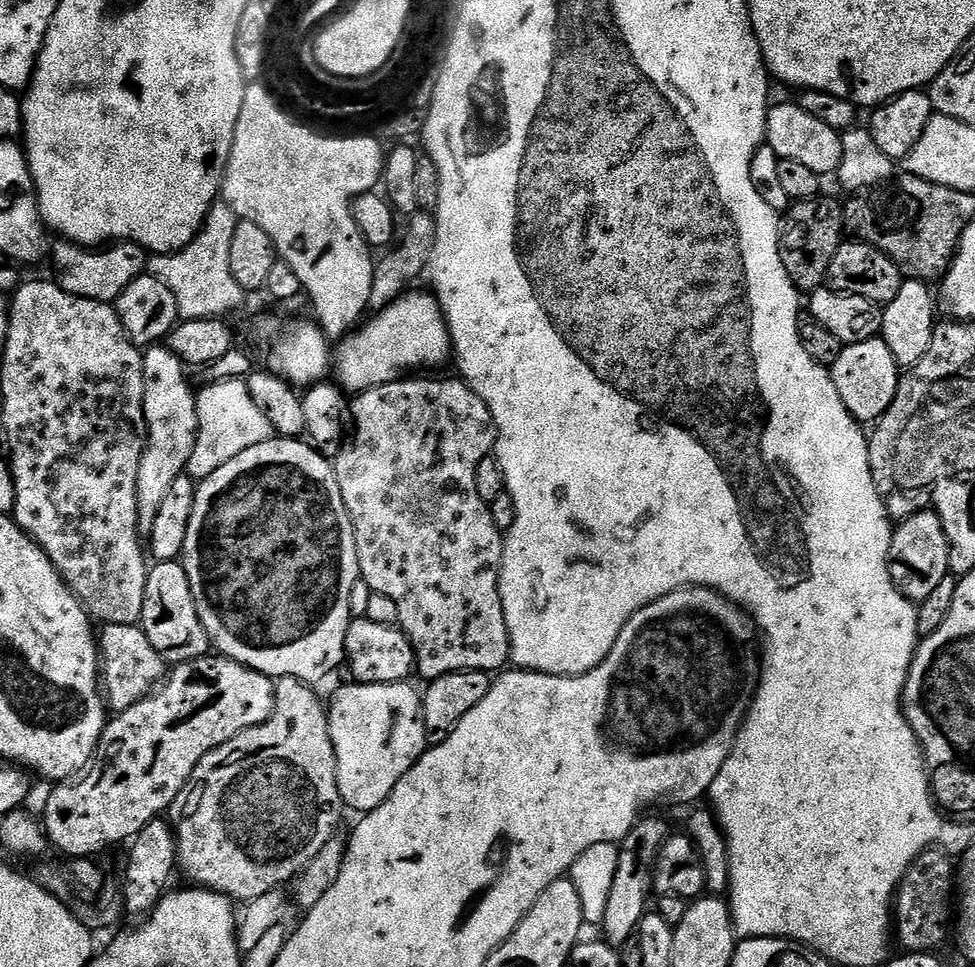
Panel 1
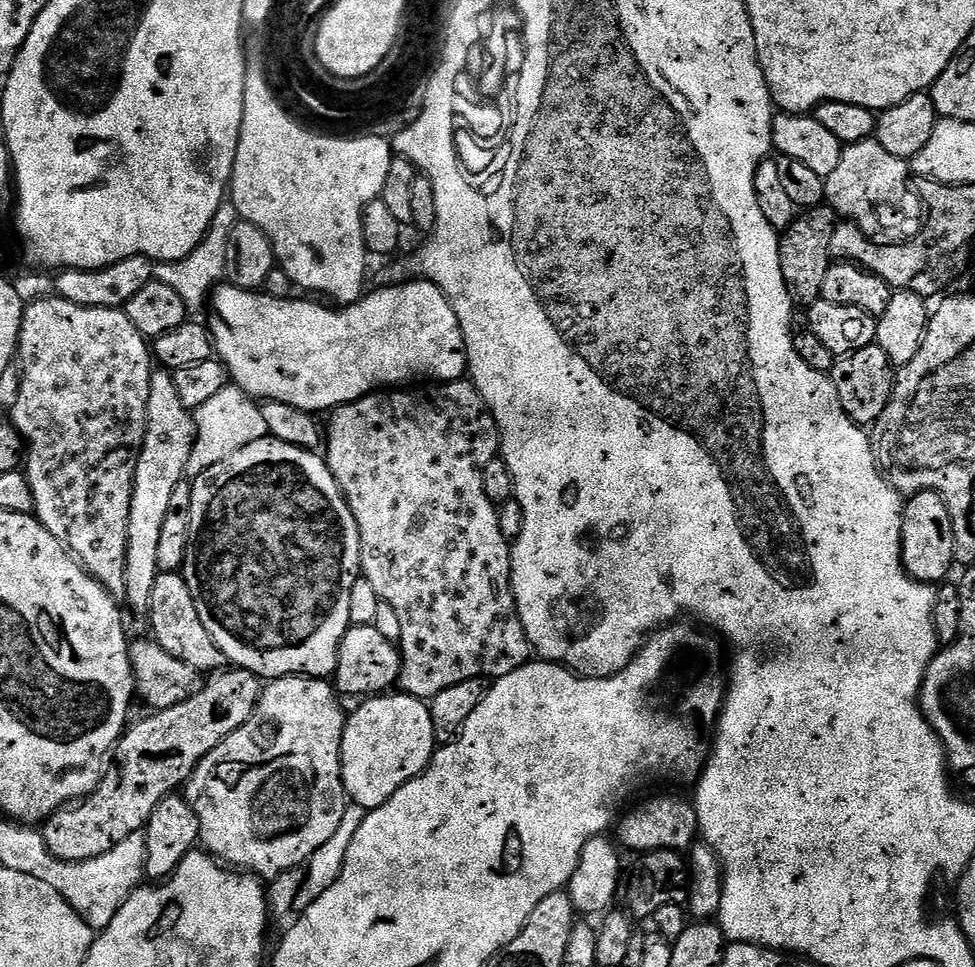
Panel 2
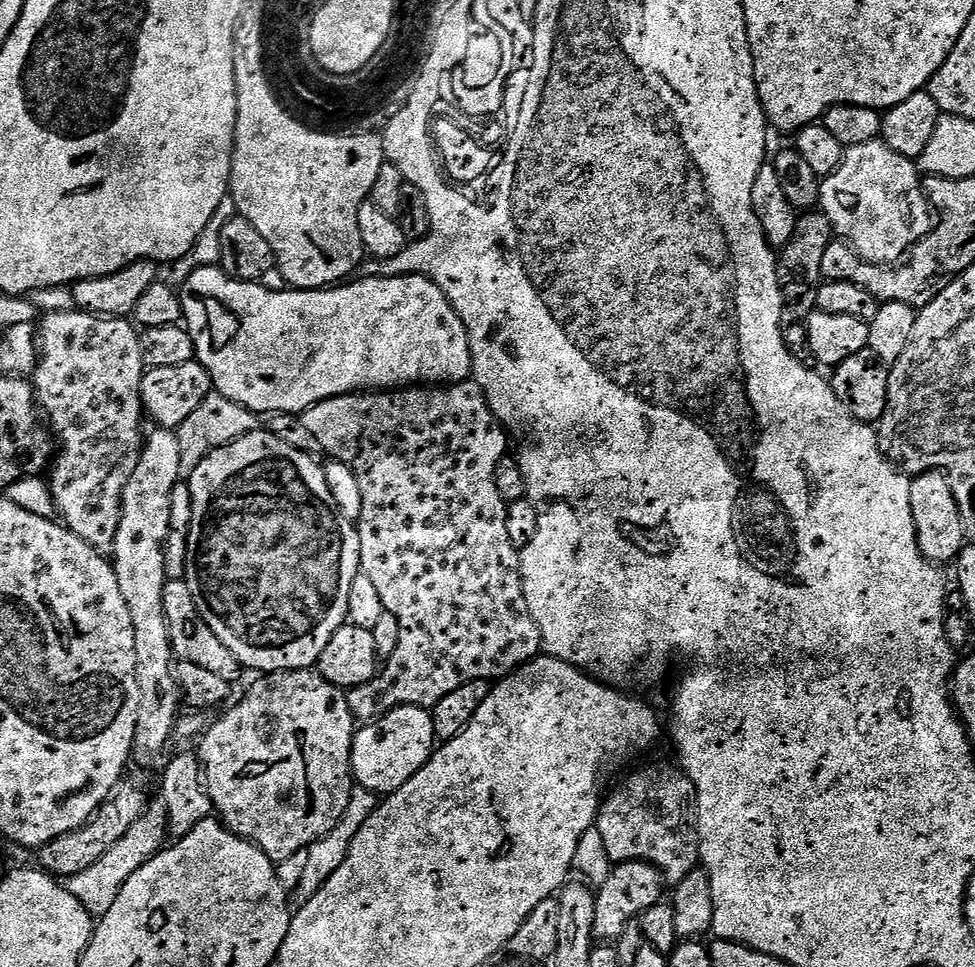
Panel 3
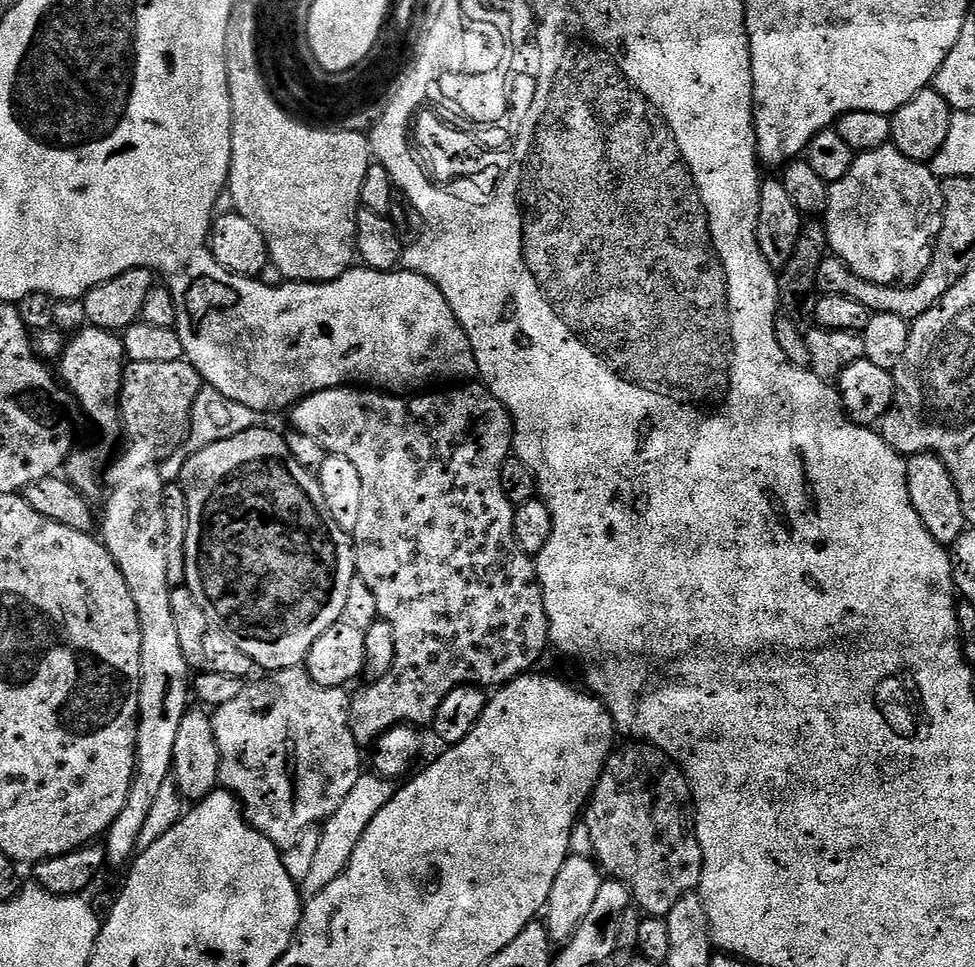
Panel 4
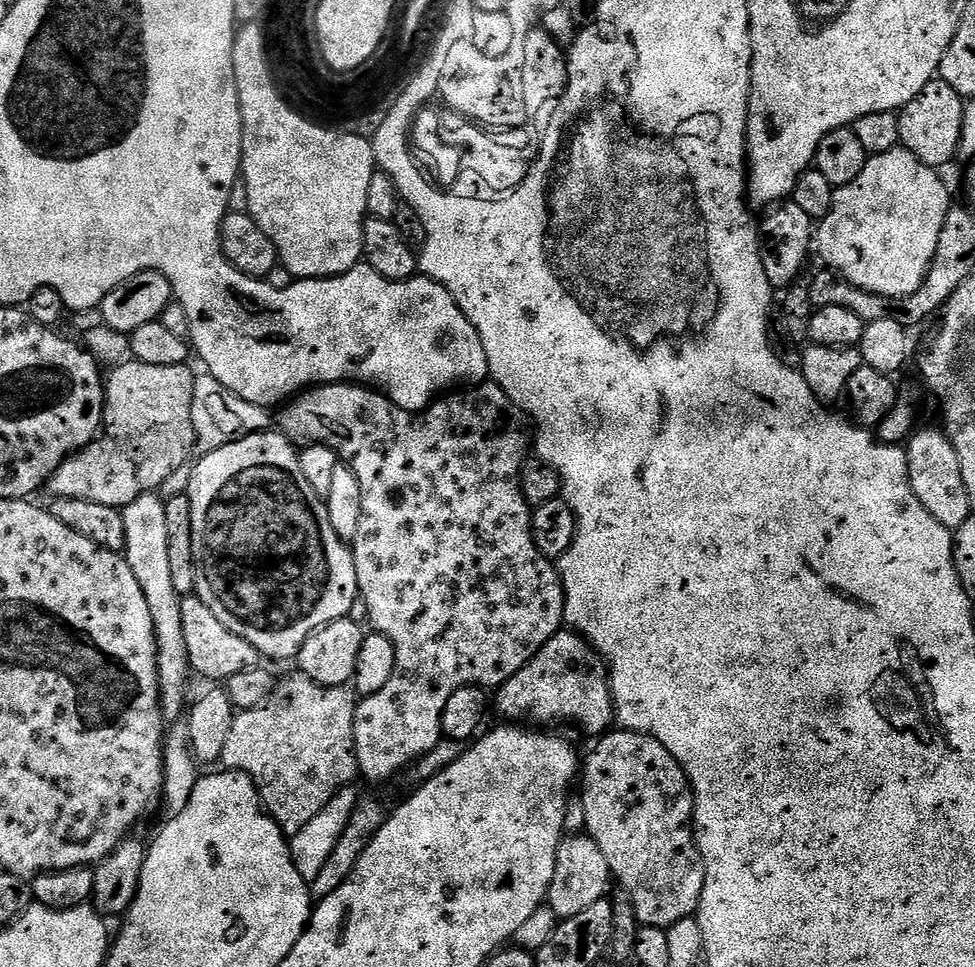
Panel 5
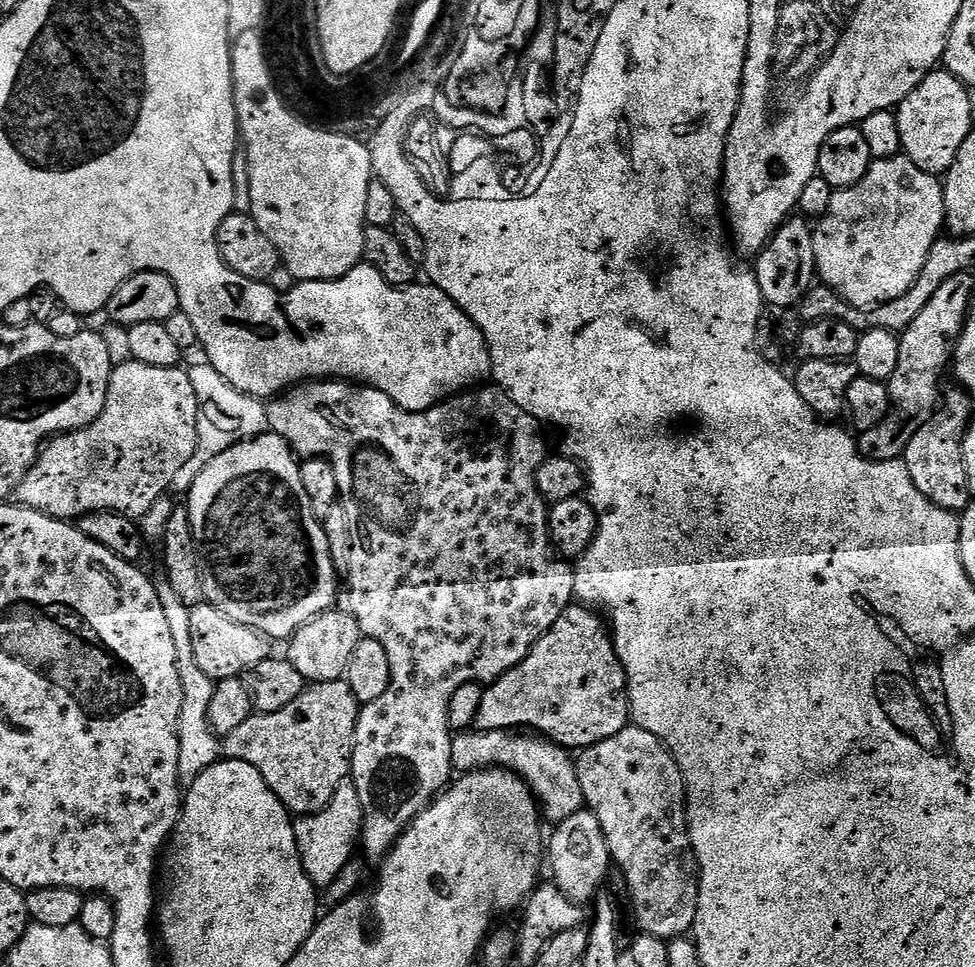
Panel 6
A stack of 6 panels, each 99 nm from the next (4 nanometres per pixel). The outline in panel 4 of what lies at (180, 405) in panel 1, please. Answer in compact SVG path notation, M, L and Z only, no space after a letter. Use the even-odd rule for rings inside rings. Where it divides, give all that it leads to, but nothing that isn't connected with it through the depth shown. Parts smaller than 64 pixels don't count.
M155 467L131 477L108 500L108 509L102 512L102 543L108 547L108 553L116 559L116 565L122 570L126 584L138 606L138 620L142 626L142 666L140 667L140 725L136 728L136 776L132 779L130 794L122 814L108 827L106 833L106 860L109 865L123 869L137 855L140 848L140 835L146 826L150 809L162 790L162 782L172 776L172 759L174 758L174 741L178 735L178 726L187 714L190 701L190 669L186 654L182 652L182 641L178 636L178 625L174 622L174 606L171 605L173 585L167 580L167 556L170 545L168 520L170 512L166 507L166 483L156 473Z

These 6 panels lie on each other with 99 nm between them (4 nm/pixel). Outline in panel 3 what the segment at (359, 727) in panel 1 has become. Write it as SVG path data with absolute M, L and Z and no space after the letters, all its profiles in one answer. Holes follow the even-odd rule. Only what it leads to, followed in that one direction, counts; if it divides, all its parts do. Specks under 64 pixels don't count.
M402 706L385 714L381 720L365 723L352 743L352 774L357 785L375 794L397 792L426 762L437 747L432 713L427 708Z

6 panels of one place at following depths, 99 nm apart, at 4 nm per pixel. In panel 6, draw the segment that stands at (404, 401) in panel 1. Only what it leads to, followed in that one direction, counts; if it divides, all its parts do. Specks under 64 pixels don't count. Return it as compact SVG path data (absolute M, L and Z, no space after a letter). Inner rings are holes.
M328 378L328 379L325 379L325 380L324 380L324 381L323 381L323 382L304 382L304 383L301 383L301 384L300 384L300 385L299 385L299 386L293 386L293 387L291 387L291 388L289 388L289 389L287 389L287 390L285 390L285 391L283 391L283 392L281 392L281 393L280 393L280 395L279 395L279 396L277 396L277 397L275 397L275 398L272 398L272 399L269 399L269 400L268 400L268 401L267 401L267 404L266 404L266 407L267 407L267 409L268 409L268 427L269 427L269 429L271 429L271 431L272 431L272 432L273 432L273 433L275 433L275 435L277 435L277 436L281 436L281 437L282 437L282 438L283 438L283 439L284 439L284 441L285 441L285 442L287 442L287 443L288 443L288 444L289 444L289 446L291 446L291 448L292 448L292 451L293 451L293 452L295 452L295 453L296 453L296 455L297 455L297 457L300 457L300 458L311 458L311 457L313 457L313 456L320 456L320 457L323 457L323 458L324 458L324 459L326 459L326 460L328 460L328 461L329 461L329 462L331 462L331 463L332 463L332 469L333 469L333 470L334 470L334 472L335 472L335 477L336 477L336 478L338 478L338 490L339 490L339 491L340 491L340 494L339 494L339 497L338 497L338 504L339 504L339 506L341 506L341 508L344 508L344 510L345 510L345 514L346 514L346 518L347 518L347 519L348 519L348 522L349 522L349 530L350 530L350 538L351 538L351 539L352 539L352 549L351 549L351 550L350 550L350 562L349 562L349 564L348 564L348 567L347 567L347 569L346 569L346 576L348 576L348 584L346 584L346 591L348 591L348 593L349 593L349 594L350 594L350 598L352 598L352 599L353 599L353 602L354 602L354 608L353 608L353 612L352 612L352 615L353 615L353 616L355 616L355 618L356 618L356 621L357 621L357 622L358 622L358 626L359 626L359 627L360 627L360 634L361 634L361 637L364 637L364 638L367 638L367 639L369 639L369 640L373 640L373 641L374 641L374 642L382 642L382 646L383 646L383 648L384 648L384 649L385 649L385 650L386 650L386 655L388 655L388 656L389 656L389 658L390 658L390 686L386 686L386 694L382 694L382 698L378 698L378 702L370 702L370 703L369 703L369 704L365 704L365 705L363 705L363 707L361 707L361 709L360 709L360 717L359 717L359 718L358 718L358 722L357 722L357 723L356 723L356 733L355 733L355 734L354 734L354 742L355 742L355 743L356 743L356 744L355 744L355 745L354 745L354 747L352 747L352 771L351 771L351 773L350 773L350 776L351 776L351 780L350 780L350 783L351 783L351 784L353 784L353 785L354 785L354 786L355 786L355 788L356 788L356 789L357 789L357 790L358 790L358 798L359 798L359 799L360 799L360 800L361 800L361 801L362 801L362 810L363 810L363 811L364 811L364 831L363 831L363 832L361 832L361 833L360 833L360 844L361 844L361 845L362 845L362 852L365 852L365 854L364 854L364 853L363 853L363 855L364 855L364 856L365 856L365 857L367 857L367 859L368 859L368 860L369 860L369 861L371 861L371 860L370 860L370 859L372 859L372 860L376 860L376 861L375 861L375 862L380 862L380 861L383 861L383 859L384 859L384 857L385 857L385 856L387 856L387 855L388 855L388 851L389 851L389 850L391 850L391 848L393 848L393 847L394 847L394 845L395 845L395 844L396 844L396 843L397 843L397 842L398 842L398 840L399 840L399 838L400 838L400 835L401 835L401 834L402 834L402 833L404 833L404 831L406 831L406 830L407 830L407 829L408 829L408 826L409 826L409 824L411 824L411 823L412 823L412 820L413 820L413 819L414 819L414 818L418 818L418 814L422 814L422 813L423 813L423 812L425 812L425 811L426 811L426 809L428 809L428 807L429 807L429 806L430 806L430 805L431 805L431 804L432 804L432 802L433 802L433 800L435 800L435 799L436 799L436 797L437 797L437 796L439 796L439 795L440 795L440 793L441 793L441 792L443 792L443 791L444 791L444 789L445 789L445 788L447 788L447 787L448 787L448 785L449 785L449 784L451 784L451 783L452 783L452 781L453 781L453 779L454 779L454 769L453 769L453 766L452 766L452 762L451 762L451 744L452 744L452 739L453 739L453 737L454 737L454 733L453 733L453 731L452 731L452 729L451 729L451 728L449 728L449 727L448 727L448 711L449 711L449 710L450 710L450 698L451 698L451 697L452 697L452 695L453 695L453 694L454 694L454 690L458 690L458 686L466 686L466 685L467 685L467 684L478 684L478 685L481 685L481 686L487 686L487 685L489 685L489 684L493 684L493 682L494 682L494 681L495 681L495 680L497 680L497 679L498 679L498 678L502 678L502 674L506 674L506 673L507 673L507 672L509 672L509 671L510 671L510 670L514 670L514 666L518 666L518 665L519 665L519 664L520 664L520 663L522 663L522 661L523 661L523 660L524 660L524 659L525 659L525 658L526 658L526 654L530 654L530 650L531 650L531 649L532 649L532 648L533 648L533 647L534 647L534 646L535 646L535 644L536 644L536 643L537 643L537 642L538 642L538 638L542 638L542 634L546 634L546 630L550 630L550 626L554 626L554 622L558 622L558 618L559 618L559 617L560 617L560 615L562 615L562 614L563 614L563 613L564 613L564 612L565 612L565 611L566 611L566 610L567 610L567 609L568 609L568 607L569 607L569 606L570 606L570 605L571 605L571 604L572 604L572 603L573 603L573 600L574 600L574 597L575 597L575 595L576 595L576 591L575 591L575 590L574 590L574 582L575 582L575 581L576 581L576 570L575 570L575 567L573 567L573 565L572 565L572 564L571 564L571 563L569 563L569 561L567 561L567 560L565 560L565 559L564 559L564 557L563 557L563 556L561 556L561 555L560 555L560 553L559 553L559 552L557 552L557 551L556 551L556 547L555 547L555 546L554 546L554 545L552 545L552 539L551 539L551 538L550 538L550 534L549 534L549 533L548 533L548 510L549 510L549 507L550 507L550 505L549 505L549 503L548 503L548 501L546 501L546 500L544 500L544 499L543 499L543 498L542 498L542 494L541 494L541 493L540 493L540 491L539 491L539 490L538 490L538 486L537 486L537 485L536 485L536 471L537 471L537 470L538 470L538 466L542 466L542 462L543 462L543 461L544 461L544 459L545 459L545 458L546 458L546 457L547 457L547 456L549 456L549 455L550 455L550 448L548 448L548 444L547 444L547 442L546 442L546 441L544 441L544 432L543 432L543 430L544 430L544 431L545 431L545 429L544 429L544 428L543 428L543 427L542 427L542 424L541 424L541 421L539 421L539 420L535 420L535 419L534 419L534 417L533 417L533 416L532 416L532 415L531 415L531 414L530 414L530 413L529 413L529 412L527 412L527 411L526 411L526 410L522 410L522 406L518 406L518 402L514 402L514 401L513 401L513 400L512 400L512 399L511 399L511 398L509 398L509 396L507 396L507 395L506 395L506 393L504 393L504 392L501 392L501 391L500 391L500 389L499 389L499 387L496 387L496 386L491 386L491 387L492 387L492 388L488 388L488 387L489 387L489 386L477 386L477 387L475 387L475 388L473 388L473 389L471 389L471 390L465 390L465 391L463 391L463 392L461 392L461 393L459 393L459 394L457 394L457 395L454 395L454 396L449 396L449 397L448 397L448 399L447 399L447 400L441 400L441 401L440 401L440 403L438 403L438 404L435 404L435 405L434 405L434 406L433 406L433 407L432 407L432 408L427 408L427 409L426 409L426 411L424 411L424 412L403 412L403 410L401 410L401 409L400 409L400 407L399 407L399 406L397 406L397 405L396 405L396 404L395 404L395 403L394 403L394 401L392 401L392 400L391 400L391 398L389 398L389 396L387 396L387 395L386 395L386 394L382 394L382 390L378 390L378 389L377 389L377 388L370 388L370 387L367 387L367 386L357 386L357 385L356 385L356 384L355 384L355 383L352 383L352 382L341 382L341 381L339 381L339 380L337 380L337 379L335 379L335 378Z

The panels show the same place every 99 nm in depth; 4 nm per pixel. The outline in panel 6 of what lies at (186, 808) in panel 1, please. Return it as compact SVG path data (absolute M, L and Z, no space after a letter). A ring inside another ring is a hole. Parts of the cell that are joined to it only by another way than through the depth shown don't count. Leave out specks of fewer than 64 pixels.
M347 679L331 680L321 684L309 683L290 706L278 710L274 714L261 712L246 718L238 730L223 737L222 752L229 760L250 762L262 778L266 778L266 786L278 794L278 798L288 807L288 811L297 817L313 816L321 812L334 798L338 786L349 779L352 771L352 747L356 723L360 717L361 704L354 698L354 690L350 690Z

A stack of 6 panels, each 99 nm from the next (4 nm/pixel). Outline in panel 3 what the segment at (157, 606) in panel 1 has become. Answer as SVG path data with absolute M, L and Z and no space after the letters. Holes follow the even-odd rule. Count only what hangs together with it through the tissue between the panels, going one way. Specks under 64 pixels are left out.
M165 579L162 590L162 610L166 614L166 626L170 630L170 642L172 643L172 655L177 661L185 660L194 662L194 666L203 666L205 670L210 670L217 678L223 678L230 686L236 686L242 673L242 665L238 658L206 626L198 606L194 602L194 594L190 594L188 581Z

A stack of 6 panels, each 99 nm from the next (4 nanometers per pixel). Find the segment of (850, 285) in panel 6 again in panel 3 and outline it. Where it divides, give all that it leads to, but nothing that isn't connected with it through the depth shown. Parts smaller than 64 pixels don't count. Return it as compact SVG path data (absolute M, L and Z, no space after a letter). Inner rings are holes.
M883 139L866 142L866 146L854 146L845 151L838 170L823 177L818 208L830 218L833 233L839 239L848 243L866 262L885 266L899 265L922 238L929 236L937 222L924 190L924 180L917 161L907 160L902 154L894 154L894 150L885 146Z

